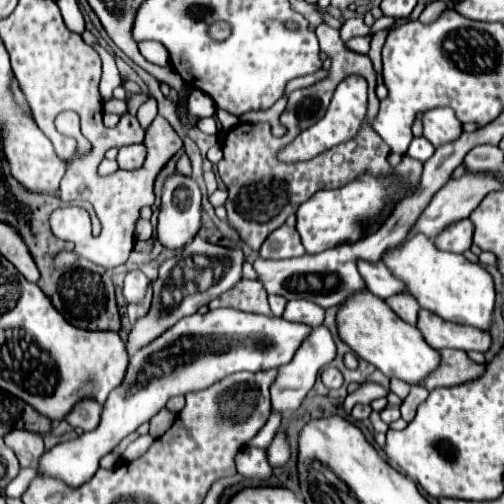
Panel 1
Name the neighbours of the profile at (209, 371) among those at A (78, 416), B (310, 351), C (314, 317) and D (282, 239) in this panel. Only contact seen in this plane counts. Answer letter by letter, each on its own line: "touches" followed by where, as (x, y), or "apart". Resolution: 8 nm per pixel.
A: touches (98, 422)
B: touches (296, 350)
C: touches (297, 322)
D: apart

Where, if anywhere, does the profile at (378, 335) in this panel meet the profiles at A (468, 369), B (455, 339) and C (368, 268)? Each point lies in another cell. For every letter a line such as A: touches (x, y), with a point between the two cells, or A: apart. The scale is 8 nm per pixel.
A: touches (437, 369)
B: touches (426, 341)
C: touches (374, 294)

